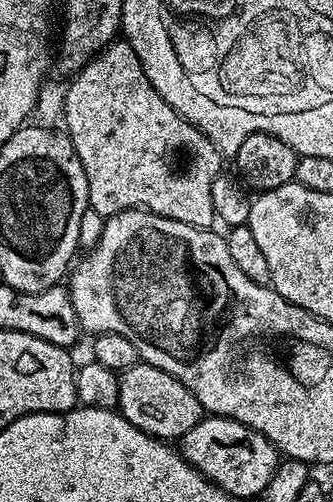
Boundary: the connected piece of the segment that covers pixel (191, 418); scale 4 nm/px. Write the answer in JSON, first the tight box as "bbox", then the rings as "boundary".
{"bbox":[117,363,206,439],"boundary":[[[138,363],[117,378],[119,399],[117,406],[121,416],[126,417],[136,429],[158,439],[179,439],[191,427],[195,427],[206,416],[205,408],[195,395],[175,375],[159,371],[159,367]]]}

